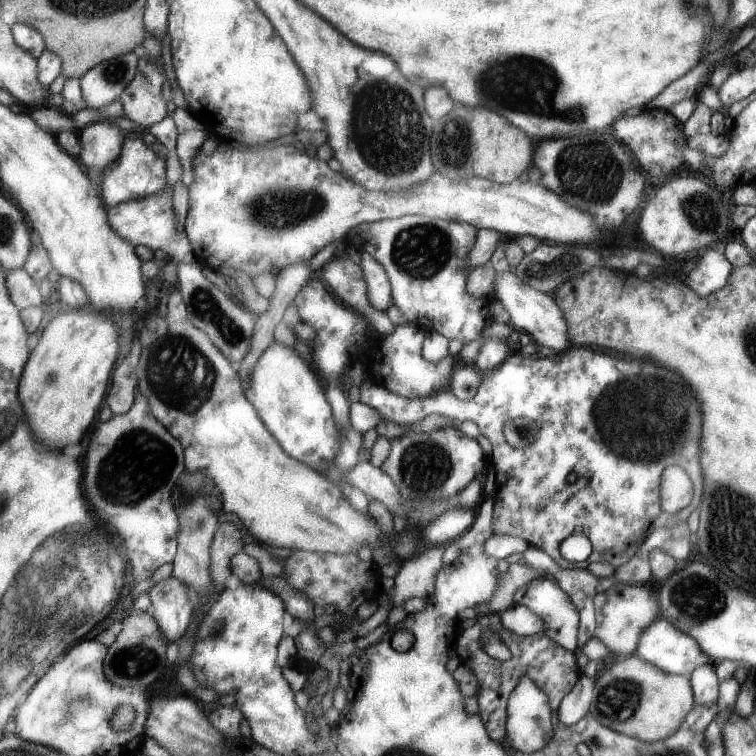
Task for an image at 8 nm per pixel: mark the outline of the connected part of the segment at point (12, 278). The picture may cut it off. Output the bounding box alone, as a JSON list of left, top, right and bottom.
[7,268,45,312]

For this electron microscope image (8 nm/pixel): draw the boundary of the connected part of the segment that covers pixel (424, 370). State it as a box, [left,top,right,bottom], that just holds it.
[370,323,457,399]

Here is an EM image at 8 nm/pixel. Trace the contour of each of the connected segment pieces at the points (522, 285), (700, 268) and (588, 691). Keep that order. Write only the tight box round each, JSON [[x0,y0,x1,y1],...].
[[493,271,571,352],[685,248,733,297],[559,675,595,727]]

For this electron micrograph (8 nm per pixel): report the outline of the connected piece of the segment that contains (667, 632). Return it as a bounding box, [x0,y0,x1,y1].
[634,619,712,678]

